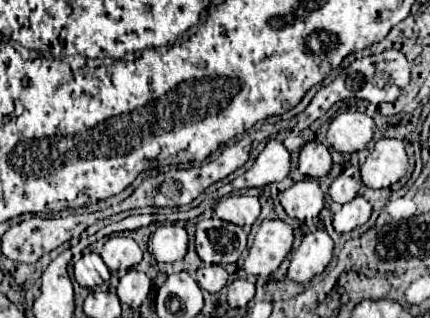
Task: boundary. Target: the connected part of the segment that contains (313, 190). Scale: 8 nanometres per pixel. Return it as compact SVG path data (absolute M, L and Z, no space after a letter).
M301 180L295 182L291 188L283 192L281 206L285 208L287 216L303 220L311 229L318 228L318 214L323 208L323 190L315 180Z

